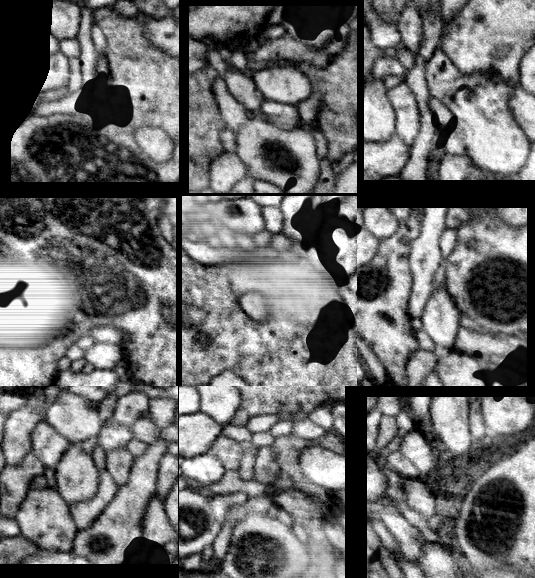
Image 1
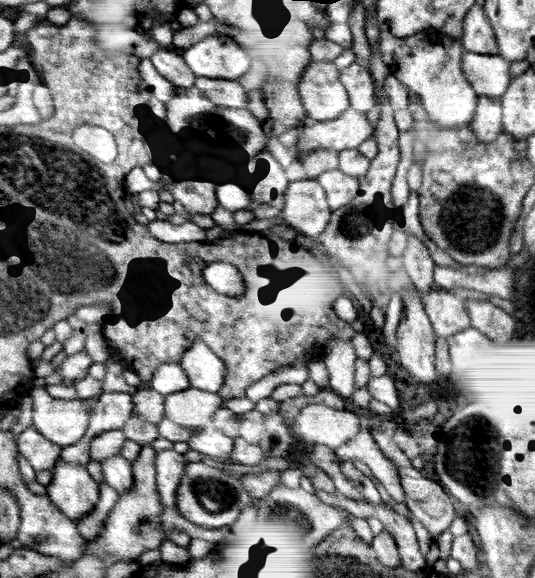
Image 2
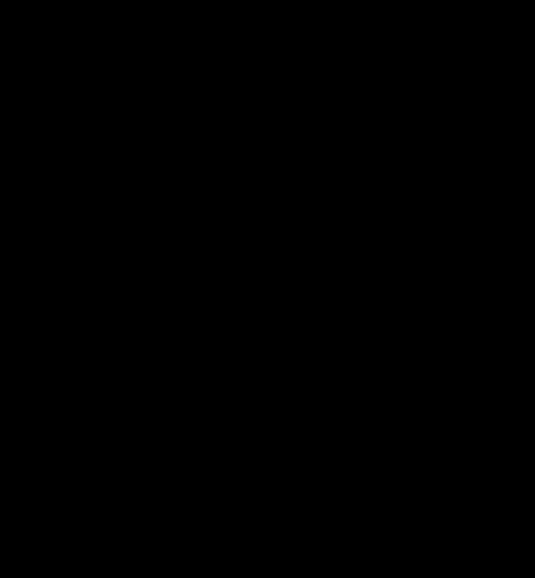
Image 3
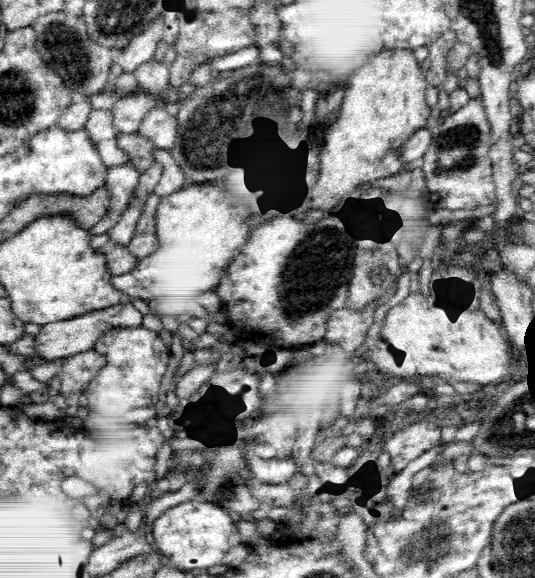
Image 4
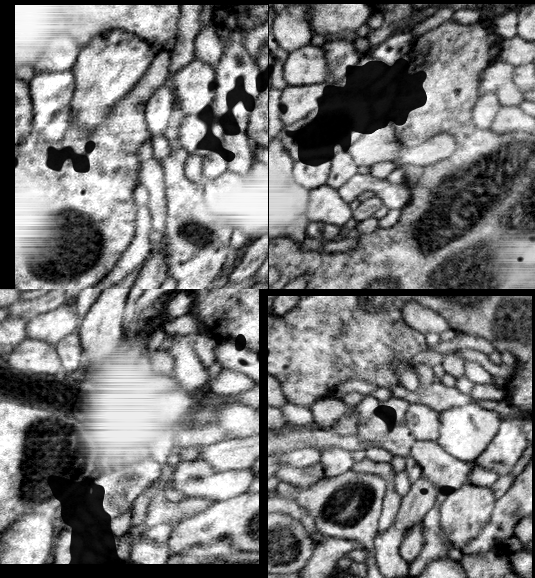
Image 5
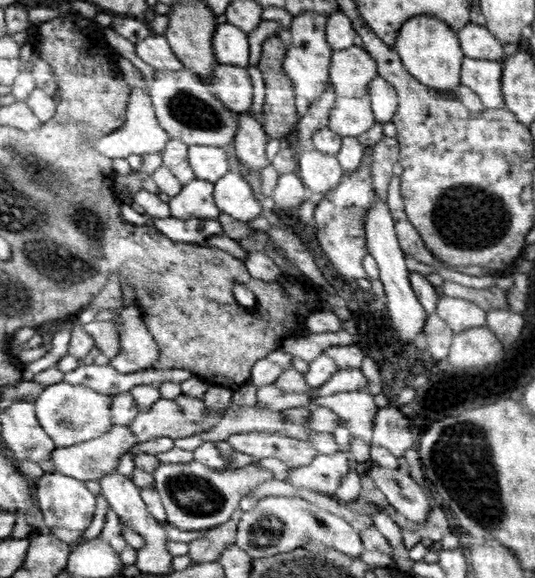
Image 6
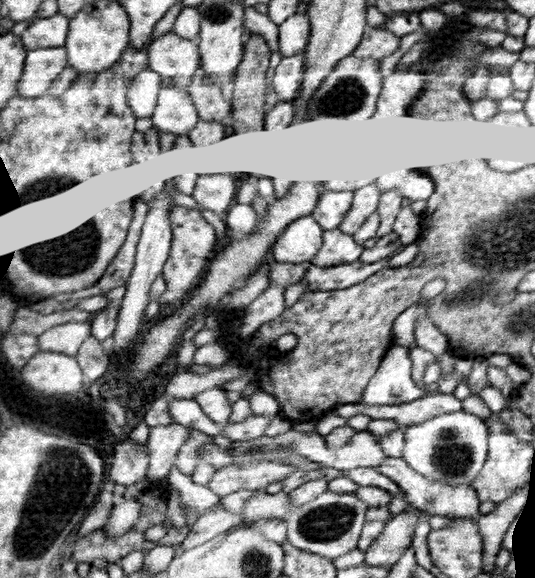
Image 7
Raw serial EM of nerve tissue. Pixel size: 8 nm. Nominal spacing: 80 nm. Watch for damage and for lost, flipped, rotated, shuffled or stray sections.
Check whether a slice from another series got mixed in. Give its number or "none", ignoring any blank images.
4

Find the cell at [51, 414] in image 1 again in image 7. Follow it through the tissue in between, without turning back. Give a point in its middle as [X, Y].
[451, 449]

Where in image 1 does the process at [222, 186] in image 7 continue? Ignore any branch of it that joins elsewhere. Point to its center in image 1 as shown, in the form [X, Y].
[361, 247]

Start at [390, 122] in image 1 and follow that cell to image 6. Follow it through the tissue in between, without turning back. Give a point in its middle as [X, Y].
[307, 62]

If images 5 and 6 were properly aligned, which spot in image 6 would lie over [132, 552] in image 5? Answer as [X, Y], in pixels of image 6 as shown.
[394, 556]

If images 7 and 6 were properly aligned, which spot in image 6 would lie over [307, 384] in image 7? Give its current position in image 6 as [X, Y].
[221, 345]

